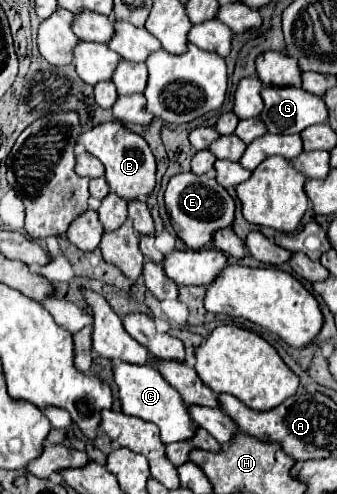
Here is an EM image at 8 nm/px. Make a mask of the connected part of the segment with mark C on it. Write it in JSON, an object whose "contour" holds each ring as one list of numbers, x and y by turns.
{"contour":[[122,362,122,364,114,366,114,380,120,388,122,412,128,416,146,420,146,422,154,422,160,428,162,442,172,444,172,442,182,442,182,440,196,436,198,426,194,424,186,404,182,402,180,394,164,380,164,376,156,368,152,368,148,364,138,366,138,364]]}

